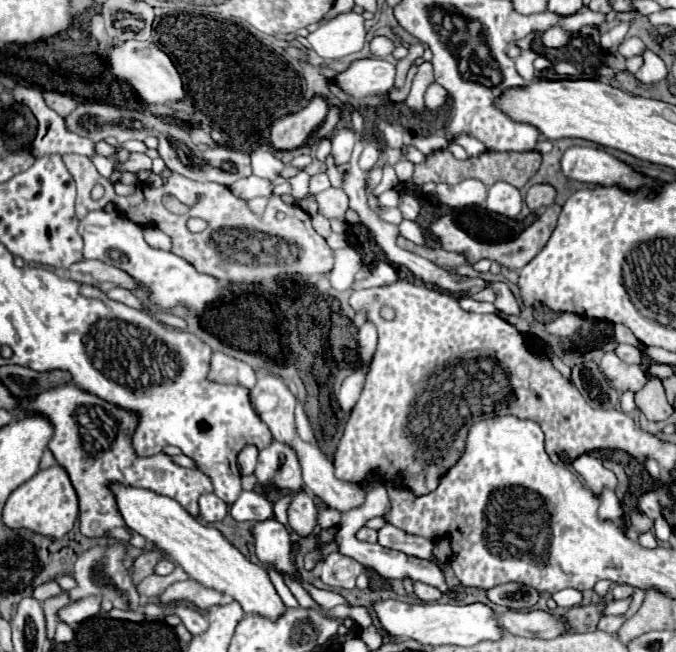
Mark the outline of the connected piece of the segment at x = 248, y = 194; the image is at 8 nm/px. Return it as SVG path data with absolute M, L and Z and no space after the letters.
M248 176L248 178L240 178L238 182L234 182L230 186L230 190L242 200L250 200L256 196L270 196L272 194L272 182L258 178L258 176Z

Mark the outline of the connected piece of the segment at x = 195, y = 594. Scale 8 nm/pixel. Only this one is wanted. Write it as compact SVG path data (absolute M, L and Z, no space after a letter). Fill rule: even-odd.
M184 580L184 582L174 582L172 586L168 586L160 600L164 604L172 604L172 602L180 602L180 600L188 600L192 604L196 604L200 610L208 610L210 606L222 604L224 602L224 594L218 590L210 590L202 584L198 584L196 580Z

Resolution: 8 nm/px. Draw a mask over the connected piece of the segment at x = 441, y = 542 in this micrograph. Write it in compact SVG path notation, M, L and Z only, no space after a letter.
M438 538L438 540L434 540L434 556L436 556L436 560L442 562L442 564L450 562L452 550L450 550L450 540L448 540L448 538Z

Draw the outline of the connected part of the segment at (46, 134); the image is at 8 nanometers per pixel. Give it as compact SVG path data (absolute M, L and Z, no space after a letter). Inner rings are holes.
M14 88L10 90L10 94L26 104L36 120L38 120L38 134L34 138L32 144L32 152L36 158L46 156L50 152L58 152L58 154L84 154L84 156L96 156L96 142L92 142L90 138L82 138L70 130L66 130L64 126L64 118L60 114L56 114L42 96L42 90L38 88Z

